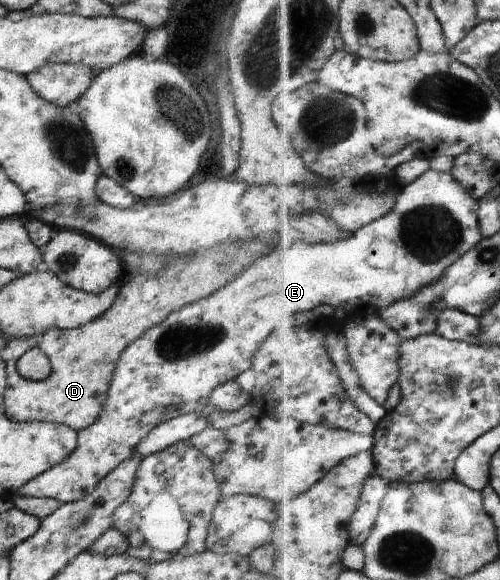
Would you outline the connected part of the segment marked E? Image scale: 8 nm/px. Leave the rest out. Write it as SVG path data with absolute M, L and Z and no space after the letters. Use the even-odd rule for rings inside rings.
M431 169L425 173L423 177L417 179L414 183L407 186L401 186L399 193L399 201L392 213L389 213L381 220L375 221L373 224L367 225L349 240L342 240L338 243L327 244L309 244L305 241L296 240L289 242L283 241L278 244L273 251L267 255L258 258L244 273L241 273L234 281L226 284L225 287L213 293L211 297L198 300L197 302L188 304L186 307L179 309L177 312L171 313L160 325L151 327L146 330L134 343L131 343L123 351L123 354L118 358L113 378L111 379L109 390L106 395L105 408L101 411L97 421L90 427L80 430L78 432L78 445L76 449L67 457L60 465L49 469L49 472L43 473L35 477L32 481L25 483L21 489L16 492L17 496L24 496L29 498L46 498L56 500L59 504L69 504L85 498L87 495L93 493L97 485L107 476L115 467L118 467L123 461L129 460L129 457L134 455L136 446L157 426L165 421L177 418L178 416L196 412L203 413L209 407L208 401L210 399L213 389L224 385L229 381L247 381L252 367L252 360L254 354L259 350L263 341L278 327L295 327L296 323L307 319L313 313L315 307L320 305L330 304L335 308L339 306L349 306L351 309L359 309L362 306L370 306L377 309L380 313L381 309L389 308L391 305L397 304L397 301L402 301L406 298L416 296L424 288L430 284L440 280L448 269L451 268L457 261L461 260L467 253L470 253L474 248L477 248L481 241L484 241L484 234L481 232L480 225L480 201L477 200L471 193L465 190L465 187L448 172L439 172Z

